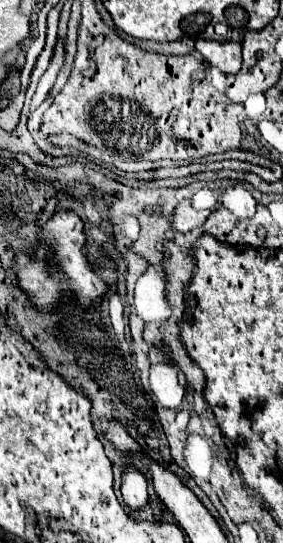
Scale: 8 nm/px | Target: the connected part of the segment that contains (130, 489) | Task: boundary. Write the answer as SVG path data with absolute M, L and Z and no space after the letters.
M128 467L126 473L122 475L122 497L124 503L132 511L144 511L148 505L148 491L146 491L146 477L144 473L136 471L134 467Z

